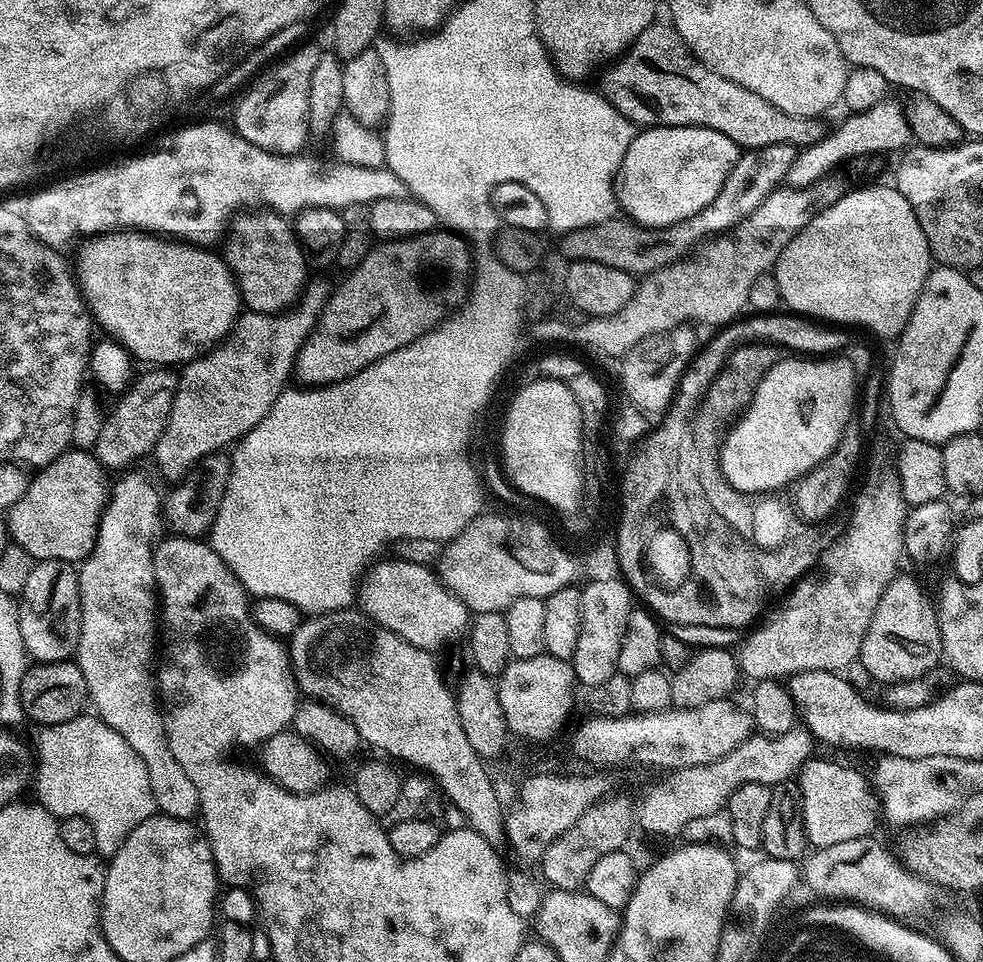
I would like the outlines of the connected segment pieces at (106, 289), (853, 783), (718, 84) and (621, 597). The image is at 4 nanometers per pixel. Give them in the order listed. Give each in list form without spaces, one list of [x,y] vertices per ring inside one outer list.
[[[109,230],[103,234],[96,234],[85,239],[80,248],[80,253],[74,260],[74,276],[78,281],[78,288],[84,297],[84,302],[88,306],[88,311],[92,313],[95,323],[100,324],[109,332],[111,339],[128,352],[128,355],[137,361],[145,360],[148,366],[183,366],[190,360],[196,359],[205,351],[205,348],[215,348],[228,331],[236,325],[237,316],[242,312],[242,297],[239,288],[236,287],[232,271],[219,255],[216,256],[204,246],[197,246],[187,242],[173,242],[168,238],[161,238],[156,234],[149,234],[143,230]]]
[[[813,758],[798,773],[802,790],[802,814],[808,843],[813,849],[834,846],[838,842],[850,842],[850,838],[872,836],[876,828],[876,816],[881,815],[879,799],[869,777],[844,764],[832,760]]]
[[[654,22],[607,69],[602,95],[627,120],[644,128],[694,126],[726,134],[742,150],[788,144],[797,150],[822,142],[824,120],[818,116],[795,116],[770,106],[754,90],[738,86],[710,70],[684,45],[671,23]]]
[[[589,579],[580,588],[578,646],[574,646],[574,654],[570,661],[573,677],[579,683],[581,680],[588,690],[602,686],[606,678],[617,675],[616,667],[619,651],[622,650],[622,640],[626,634],[626,622],[630,622],[630,614],[634,607],[634,593],[623,579],[594,579]]]

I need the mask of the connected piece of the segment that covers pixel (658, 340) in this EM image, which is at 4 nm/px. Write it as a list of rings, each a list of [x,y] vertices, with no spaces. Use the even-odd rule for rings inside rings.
[[[688,326],[671,328],[668,332],[646,338],[638,342],[638,346],[634,346],[634,350],[627,352],[619,361],[624,392],[636,403],[635,407],[640,412],[667,413],[669,404],[676,395],[680,377],[684,375],[689,362],[698,351],[698,340],[696,344],[696,336],[690,329]]]

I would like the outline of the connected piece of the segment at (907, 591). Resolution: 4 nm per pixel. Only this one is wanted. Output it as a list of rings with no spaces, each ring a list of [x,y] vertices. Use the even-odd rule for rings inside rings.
[[[904,574],[897,575],[895,580],[890,582],[890,586],[886,586],[886,590],[882,594],[882,598],[878,602],[878,610],[874,610],[874,618],[870,622],[870,626],[866,630],[866,638],[860,647],[860,658],[858,661],[859,667],[864,667],[870,675],[876,680],[881,680],[881,685],[887,686],[894,683],[900,683],[903,680],[910,680],[918,678],[919,676],[926,675],[928,672],[933,671],[937,666],[936,663],[941,663],[942,653],[940,650],[940,627],[938,626],[938,618],[936,617],[936,606],[933,597],[928,597],[926,593],[920,589],[920,584],[912,576],[904,576]]]

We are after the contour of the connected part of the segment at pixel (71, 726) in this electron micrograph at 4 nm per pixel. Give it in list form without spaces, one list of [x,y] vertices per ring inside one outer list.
[[[81,714],[70,722],[41,727],[39,732],[40,737],[34,743],[34,752],[38,757],[34,768],[35,799],[51,816],[86,818],[86,822],[94,826],[96,852],[101,857],[111,858],[122,846],[122,842],[130,838],[133,830],[142,826],[142,822],[146,822],[146,818],[156,812],[154,794],[150,790],[150,774],[146,774],[146,762],[134,754],[122,734],[110,730],[110,726],[106,726],[106,722],[102,722],[95,714]]]

